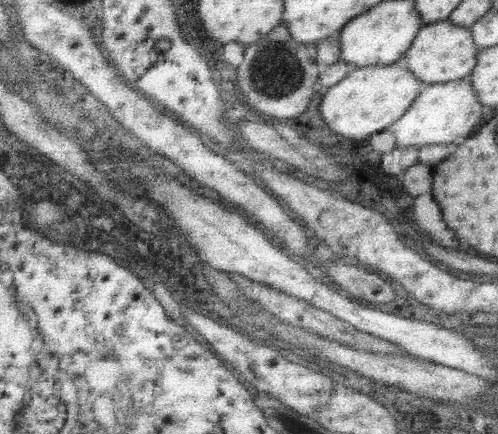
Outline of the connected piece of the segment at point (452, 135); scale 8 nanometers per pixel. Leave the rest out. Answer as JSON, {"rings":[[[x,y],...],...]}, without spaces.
{"rings":[[[469,78],[427,84],[421,89],[410,108],[387,130],[396,137],[396,147],[428,146],[431,144],[462,144],[470,138],[474,126],[482,118],[482,103]]]}

